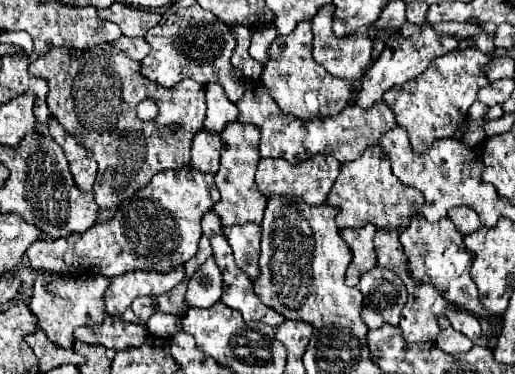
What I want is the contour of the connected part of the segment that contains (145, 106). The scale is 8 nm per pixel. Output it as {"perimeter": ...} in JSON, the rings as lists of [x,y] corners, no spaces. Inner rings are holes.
{"perimeter":[[[145,99],[141,101],[141,105],[137,105],[137,117],[141,117],[141,121],[149,121],[157,115],[157,107],[153,105],[153,101]]]}

